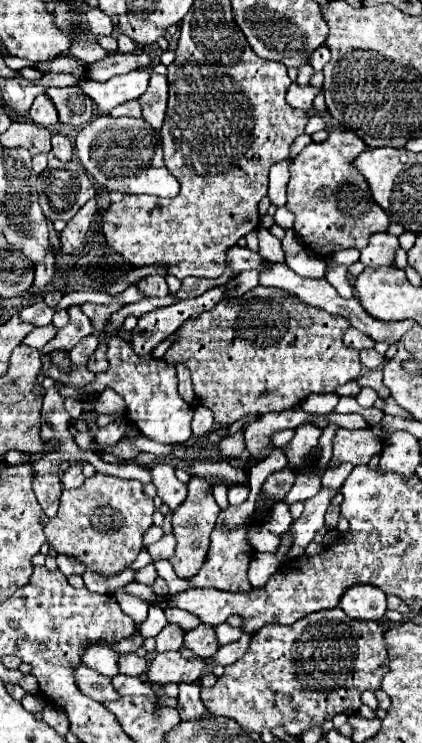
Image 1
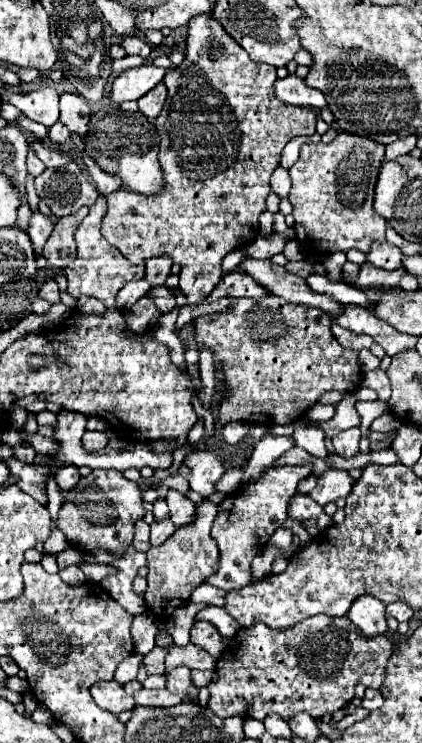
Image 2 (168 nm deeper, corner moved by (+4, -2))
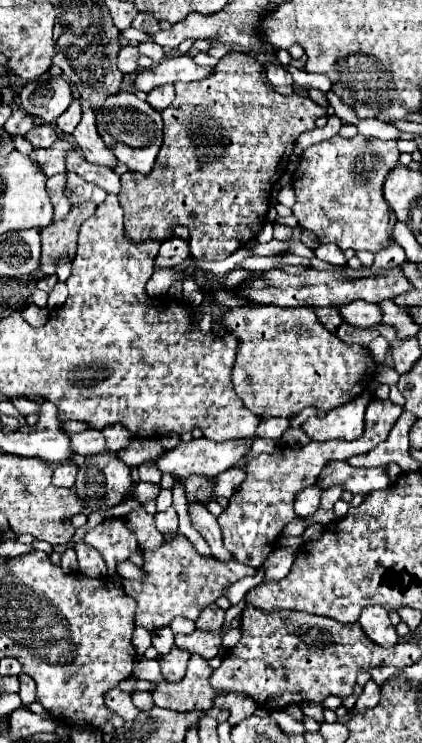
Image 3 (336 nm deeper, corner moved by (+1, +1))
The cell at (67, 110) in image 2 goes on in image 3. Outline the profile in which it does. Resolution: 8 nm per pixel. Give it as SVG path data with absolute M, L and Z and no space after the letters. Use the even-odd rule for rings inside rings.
M79 99L79 103L83 107L83 117L81 117L79 125L73 131L73 137L75 137L77 145L79 145L79 149L83 151L85 159L89 163L105 165L105 167L115 167L117 165L115 155L111 155L111 149L107 149L103 139L97 135L95 111L91 109L89 103L85 103L85 99Z

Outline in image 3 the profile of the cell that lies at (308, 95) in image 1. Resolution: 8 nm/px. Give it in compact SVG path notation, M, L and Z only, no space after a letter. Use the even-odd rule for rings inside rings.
M267 65L267 79L273 87L281 85L293 85L293 77L289 71L285 71L281 65Z

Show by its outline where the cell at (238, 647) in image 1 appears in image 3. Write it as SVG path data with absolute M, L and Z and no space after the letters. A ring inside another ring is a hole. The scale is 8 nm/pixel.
M193 655L187 667L187 675L179 683L157 683L151 697L157 707L173 711L191 711L191 709L211 709L213 697L217 695L209 687L209 677L213 669L205 659Z

